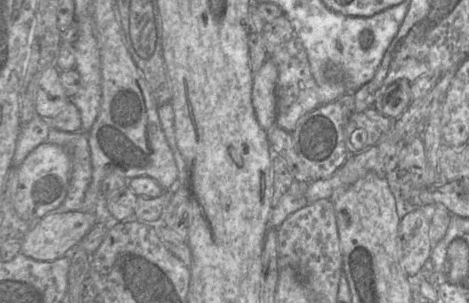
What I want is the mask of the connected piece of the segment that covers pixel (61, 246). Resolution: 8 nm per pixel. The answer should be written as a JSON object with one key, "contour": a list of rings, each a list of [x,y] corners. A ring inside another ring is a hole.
{"contour":[[[49,212],[21,239],[20,253],[38,261],[53,261],[71,254],[97,222],[91,213]]]}

